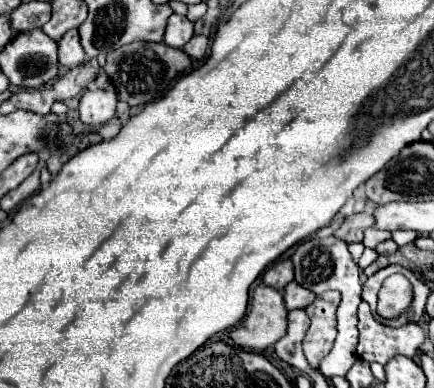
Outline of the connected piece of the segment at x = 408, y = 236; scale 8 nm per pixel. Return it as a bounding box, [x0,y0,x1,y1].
[392,230,417,247]

